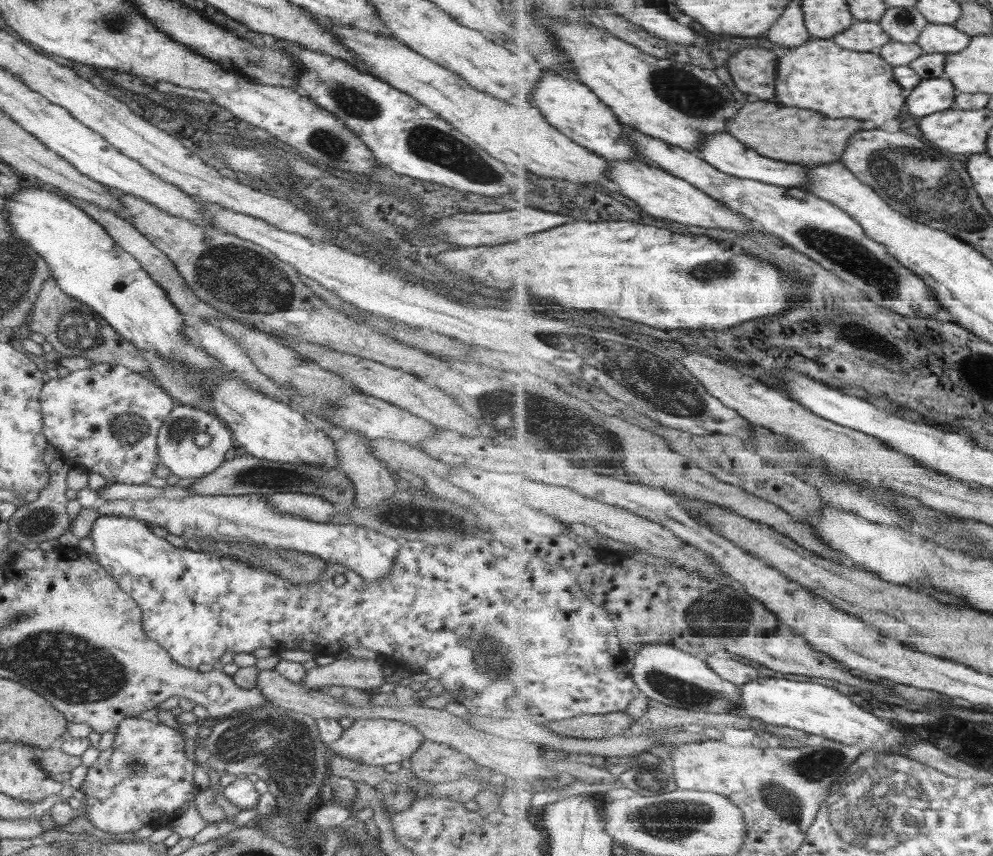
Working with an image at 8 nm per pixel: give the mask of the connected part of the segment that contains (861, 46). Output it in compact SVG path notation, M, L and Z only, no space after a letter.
M857 21L852 28L834 37L834 40L840 46L852 50L876 52L894 39L884 30L881 22Z

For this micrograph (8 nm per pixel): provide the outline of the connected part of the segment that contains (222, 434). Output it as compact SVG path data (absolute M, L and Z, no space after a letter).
M177 404L165 419L158 434L158 457L172 474L180 478L200 478L214 472L232 447L231 432L210 411Z

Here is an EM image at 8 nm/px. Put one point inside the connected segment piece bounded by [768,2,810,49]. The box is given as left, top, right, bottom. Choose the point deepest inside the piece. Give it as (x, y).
(792, 31)

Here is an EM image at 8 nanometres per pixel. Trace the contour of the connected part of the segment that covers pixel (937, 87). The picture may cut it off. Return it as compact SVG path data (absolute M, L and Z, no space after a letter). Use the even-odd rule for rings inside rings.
M946 76L923 80L920 86L911 93L908 112L915 118L923 119L930 114L950 110L959 93L956 90L956 84Z

